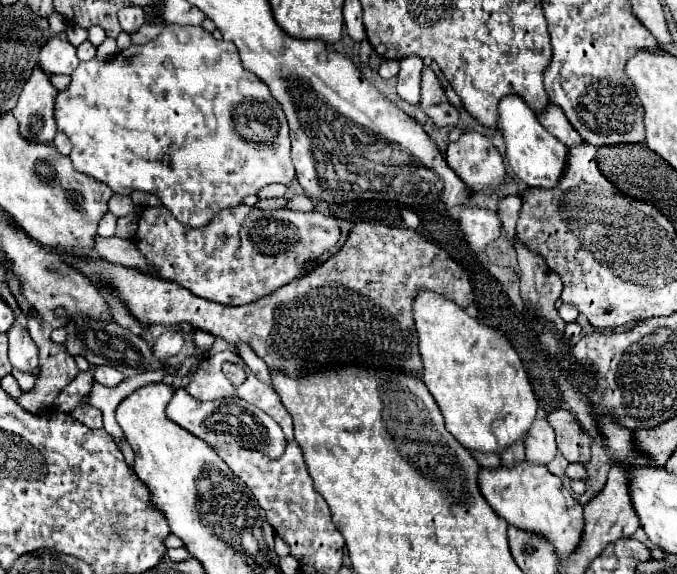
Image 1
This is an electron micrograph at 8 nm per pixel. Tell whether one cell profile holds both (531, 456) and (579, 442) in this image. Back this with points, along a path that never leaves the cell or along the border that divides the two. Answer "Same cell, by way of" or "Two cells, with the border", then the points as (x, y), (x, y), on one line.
Two cells, with the border (546, 413), (545, 419), (548, 421), (548, 424), (554, 429), (555, 441), (558, 445), (559, 451)

